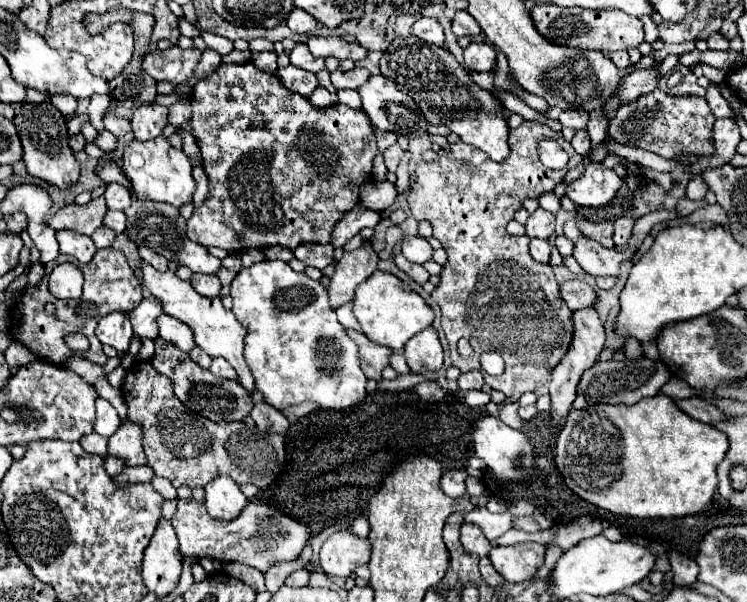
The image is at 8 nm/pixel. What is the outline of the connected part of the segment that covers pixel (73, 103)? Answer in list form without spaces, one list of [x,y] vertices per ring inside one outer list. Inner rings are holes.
[[[61,95],[61,97],[53,97],[51,103],[53,103],[65,117],[75,115],[75,109],[77,109],[77,99],[75,99],[75,97],[71,97],[71,95]]]

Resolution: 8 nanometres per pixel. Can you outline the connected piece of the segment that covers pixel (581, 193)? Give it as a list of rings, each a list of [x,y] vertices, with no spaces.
[[[591,163],[577,181],[567,185],[565,195],[579,207],[603,207],[615,197],[621,183],[623,179],[615,171],[601,163]]]

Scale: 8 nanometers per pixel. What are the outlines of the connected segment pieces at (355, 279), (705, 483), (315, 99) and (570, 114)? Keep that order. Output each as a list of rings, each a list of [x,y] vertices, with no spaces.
[[[363,243],[351,253],[343,253],[343,257],[335,263],[335,273],[329,285],[329,301],[333,309],[353,301],[357,285],[377,269],[377,261],[377,253],[369,243]]]
[[[655,395],[655,397],[647,397],[631,407],[627,405],[591,405],[587,409],[571,409],[571,413],[567,415],[567,421],[565,421],[565,427],[563,431],[559,433],[559,439],[557,439],[557,469],[559,473],[563,475],[567,487],[577,493],[581,499],[585,499],[587,503],[591,505],[597,505],[605,511],[611,511],[615,515],[625,515],[625,517],[639,517],[639,519],[663,519],[663,517],[685,517],[685,515],[693,515],[693,513],[699,513],[701,509],[705,509],[715,491],[717,491],[717,465],[723,461],[725,453],[729,449],[729,439],[725,433],[721,433],[719,429],[707,425],[707,423],[701,423],[701,421],[695,421],[693,417],[687,417],[687,413],[683,413],[675,401],[667,395]]]
[[[317,87],[315,93],[309,97],[309,101],[311,101],[316,107],[330,107],[338,103],[338,98],[336,94],[331,94],[327,89]]]
[[[571,109],[571,111],[561,111],[557,119],[561,121],[563,127],[573,127],[573,129],[577,131],[577,129],[585,129],[585,127],[587,127],[589,113],[583,113],[583,111],[575,111],[575,109]]]

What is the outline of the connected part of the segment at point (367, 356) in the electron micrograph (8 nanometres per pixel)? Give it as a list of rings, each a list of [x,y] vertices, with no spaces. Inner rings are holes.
[[[347,329],[347,335],[355,341],[357,349],[359,349],[359,357],[361,357],[361,369],[369,379],[379,381],[381,379],[381,371],[383,367],[389,365],[389,357],[391,357],[391,349],[373,343],[367,335],[357,333],[355,329]]]

